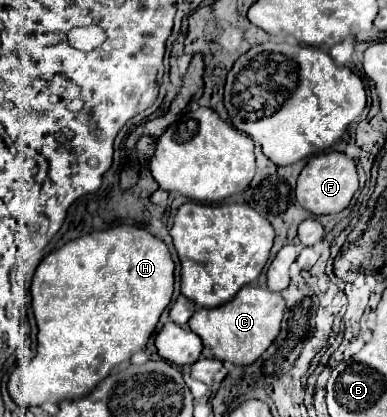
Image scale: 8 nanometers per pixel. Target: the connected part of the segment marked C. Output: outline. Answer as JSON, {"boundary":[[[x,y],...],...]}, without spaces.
{"boundary":[[[245,286],[233,300],[217,308],[197,308],[189,320],[189,328],[203,340],[203,356],[237,366],[253,364],[273,344],[281,330],[285,298],[261,286]]]}

